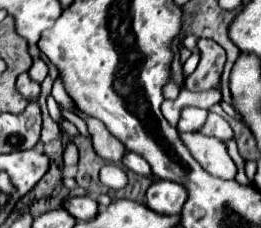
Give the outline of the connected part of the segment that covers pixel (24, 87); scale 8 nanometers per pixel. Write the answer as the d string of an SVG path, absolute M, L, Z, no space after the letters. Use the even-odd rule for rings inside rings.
M22 72L20 78L18 78L18 82L16 82L16 90L20 94L40 94L40 84L32 82L30 76L28 76L28 72Z

